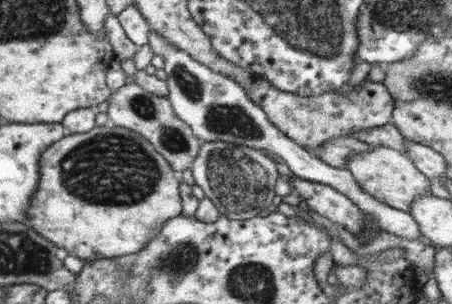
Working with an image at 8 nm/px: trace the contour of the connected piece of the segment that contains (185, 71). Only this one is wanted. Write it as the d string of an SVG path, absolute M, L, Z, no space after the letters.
M149 31L147 44L154 55L163 59L163 70L167 75L166 99L168 99L174 115L190 128L194 137L197 137L200 142L225 141L237 146L270 151L284 160L288 169L297 178L327 185L340 191L342 195L348 196L361 211L368 216L372 215L383 231L410 241L416 239L419 229L409 213L375 200L368 192L360 189L352 174L346 169L326 165L278 131L267 120L262 109L250 102L246 92L232 79L188 58L184 52L170 46L170 43L166 42L162 36L158 36L156 32Z

